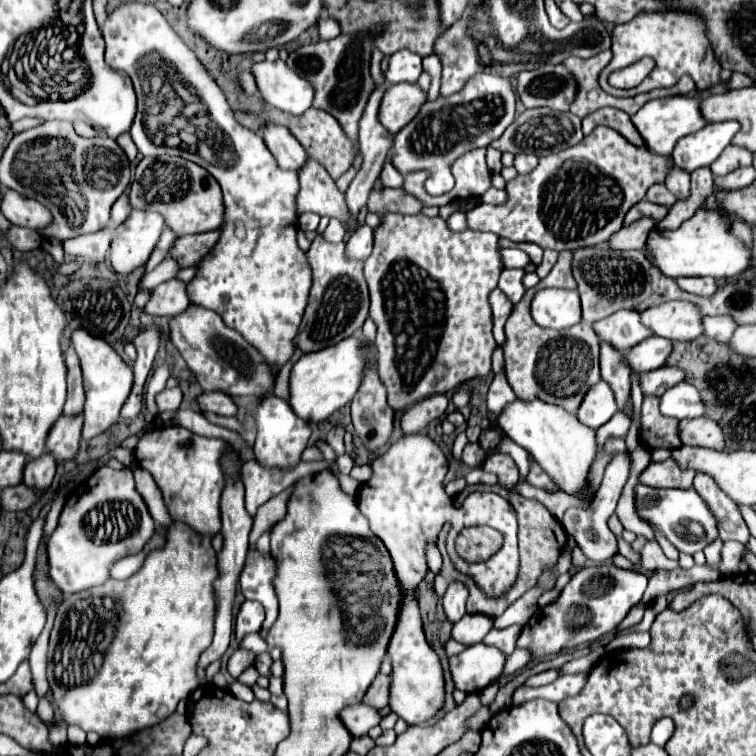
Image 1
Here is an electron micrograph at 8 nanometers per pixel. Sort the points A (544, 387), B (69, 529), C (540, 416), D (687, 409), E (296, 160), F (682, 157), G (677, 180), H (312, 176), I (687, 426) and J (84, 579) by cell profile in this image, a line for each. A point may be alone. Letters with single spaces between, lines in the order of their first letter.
A
B J
C
D
E
F
G
H
I

